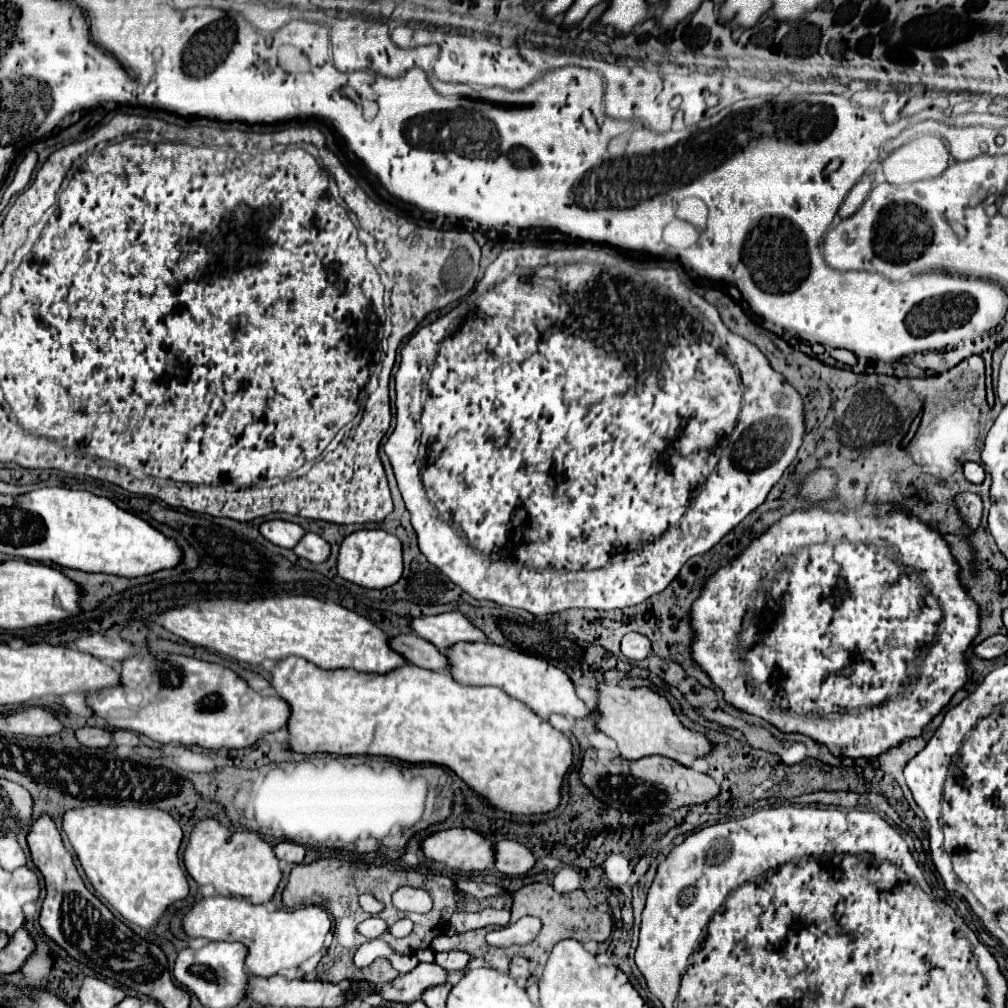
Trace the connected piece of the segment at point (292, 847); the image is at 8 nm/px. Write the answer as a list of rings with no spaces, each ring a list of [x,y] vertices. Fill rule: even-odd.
[[[279,842],[275,846],[275,856],[281,860],[281,862],[287,862],[287,864],[301,864],[303,862],[303,856],[305,856],[305,848],[301,844],[295,844],[295,842]]]

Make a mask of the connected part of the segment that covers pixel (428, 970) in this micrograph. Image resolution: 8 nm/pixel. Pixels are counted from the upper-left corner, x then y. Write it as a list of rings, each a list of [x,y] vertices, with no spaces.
[[[417,964],[411,972],[395,978],[393,982],[375,984],[375,994],[385,1002],[409,1004],[425,992],[425,988],[447,982],[447,970],[437,964]]]

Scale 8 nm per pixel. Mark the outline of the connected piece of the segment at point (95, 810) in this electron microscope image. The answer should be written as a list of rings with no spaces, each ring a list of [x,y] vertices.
[[[100,802],[97,806],[67,810],[63,814],[63,830],[95,892],[105,898],[125,920],[141,928],[151,928],[153,924],[157,924],[169,904],[173,904],[175,900],[183,900],[189,894],[187,878],[179,866],[179,846],[183,840],[183,830],[167,812],[149,806],[109,806]]]

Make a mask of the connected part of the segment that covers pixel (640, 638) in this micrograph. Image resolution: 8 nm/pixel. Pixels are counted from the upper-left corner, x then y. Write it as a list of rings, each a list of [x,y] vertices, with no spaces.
[[[629,632],[623,640],[621,640],[621,652],[629,658],[629,660],[645,660],[651,654],[651,644],[643,634],[637,632]]]

